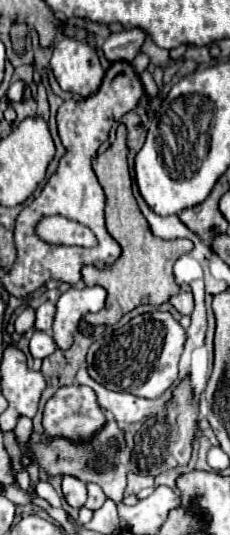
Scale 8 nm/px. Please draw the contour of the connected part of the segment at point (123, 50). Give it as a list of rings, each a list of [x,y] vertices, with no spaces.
[[[129,29],[121,33],[111,33],[103,43],[103,55],[109,61],[133,61],[145,41],[143,29]]]

